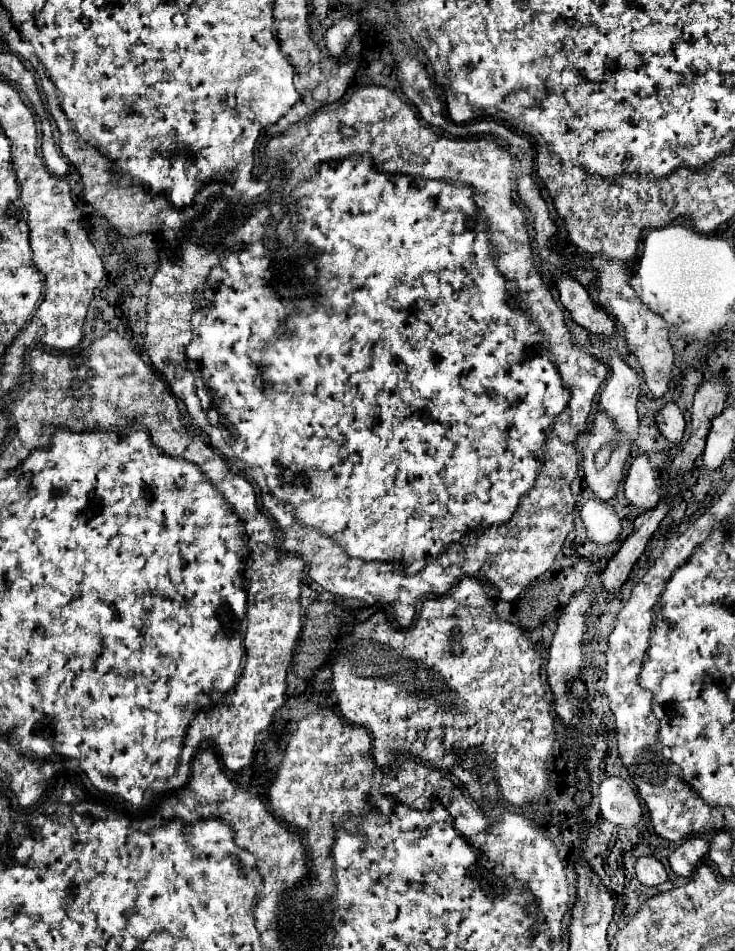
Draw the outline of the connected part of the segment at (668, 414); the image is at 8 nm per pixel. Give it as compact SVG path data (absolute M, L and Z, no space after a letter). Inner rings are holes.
M668 403L664 409L658 411L656 415L656 423L658 423L658 429L660 433L670 441L670 443L680 443L682 435L684 435L684 417L682 417L682 411L678 409L676 403Z

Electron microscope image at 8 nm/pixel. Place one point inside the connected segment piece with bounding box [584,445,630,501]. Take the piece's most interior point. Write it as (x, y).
(604, 482)

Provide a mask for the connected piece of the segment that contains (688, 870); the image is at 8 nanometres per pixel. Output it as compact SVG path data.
M698 837L686 839L672 855L670 855L670 867L676 875L692 875L692 871L696 869L698 861L708 853L710 843Z

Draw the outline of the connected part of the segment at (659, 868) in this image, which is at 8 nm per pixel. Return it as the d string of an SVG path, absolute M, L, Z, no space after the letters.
M640 857L636 861L636 877L642 885L660 885L666 881L664 865L654 857Z

